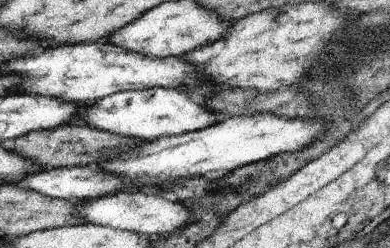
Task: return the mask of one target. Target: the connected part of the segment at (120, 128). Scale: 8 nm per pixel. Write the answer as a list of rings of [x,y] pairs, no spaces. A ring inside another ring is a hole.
[[[153,87],[115,93],[96,103],[85,105],[84,109],[80,109],[80,117],[74,123],[84,123],[88,127],[116,133],[122,137],[155,140],[200,131],[216,125],[217,120],[219,117],[211,108],[194,103],[188,94],[175,89]]]

